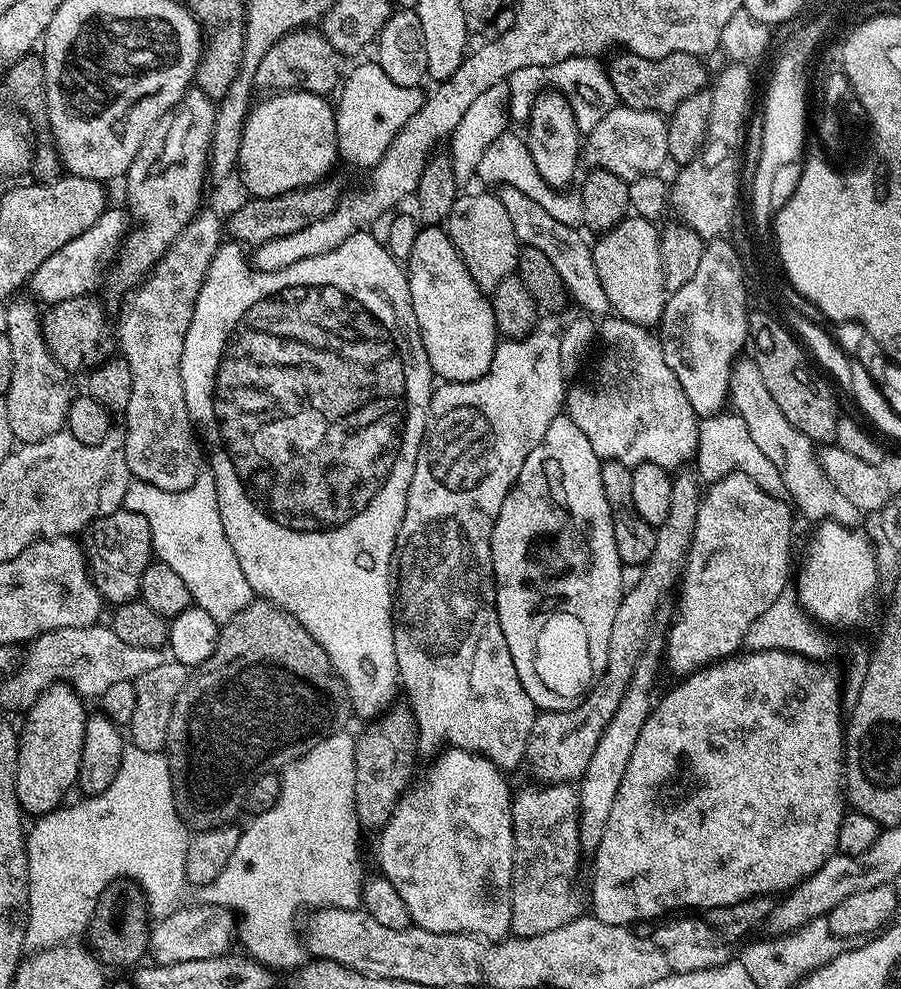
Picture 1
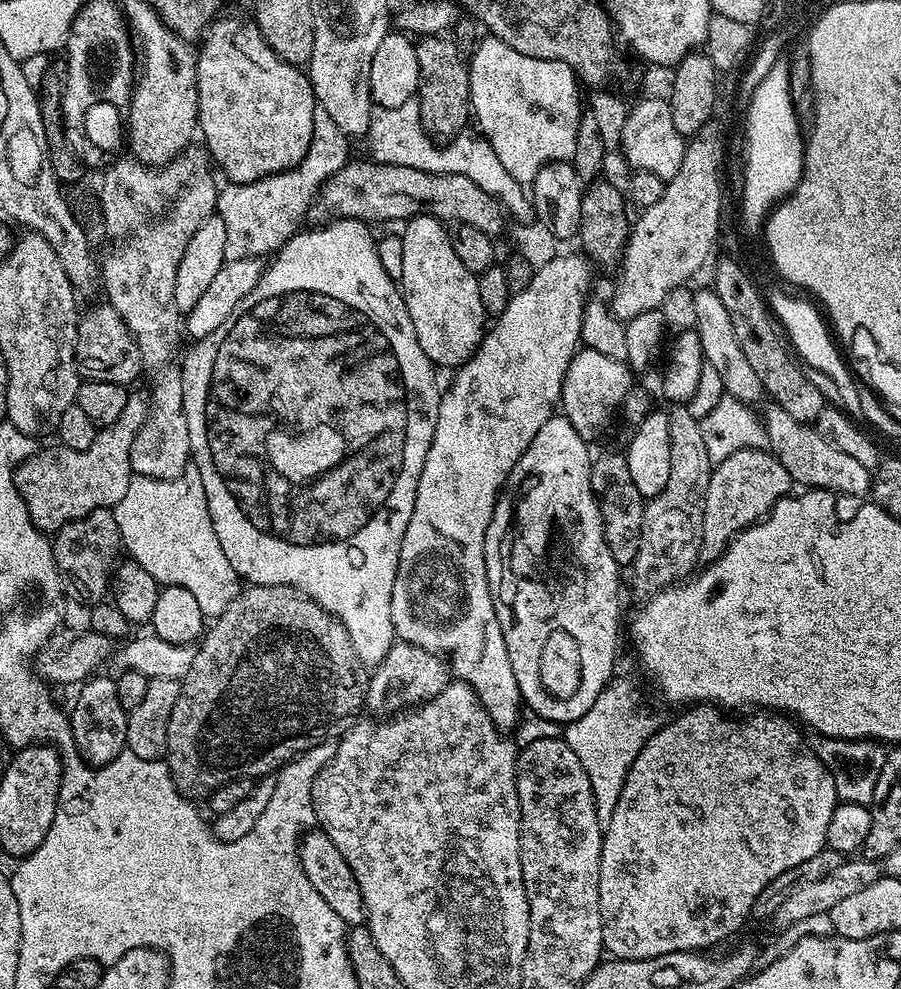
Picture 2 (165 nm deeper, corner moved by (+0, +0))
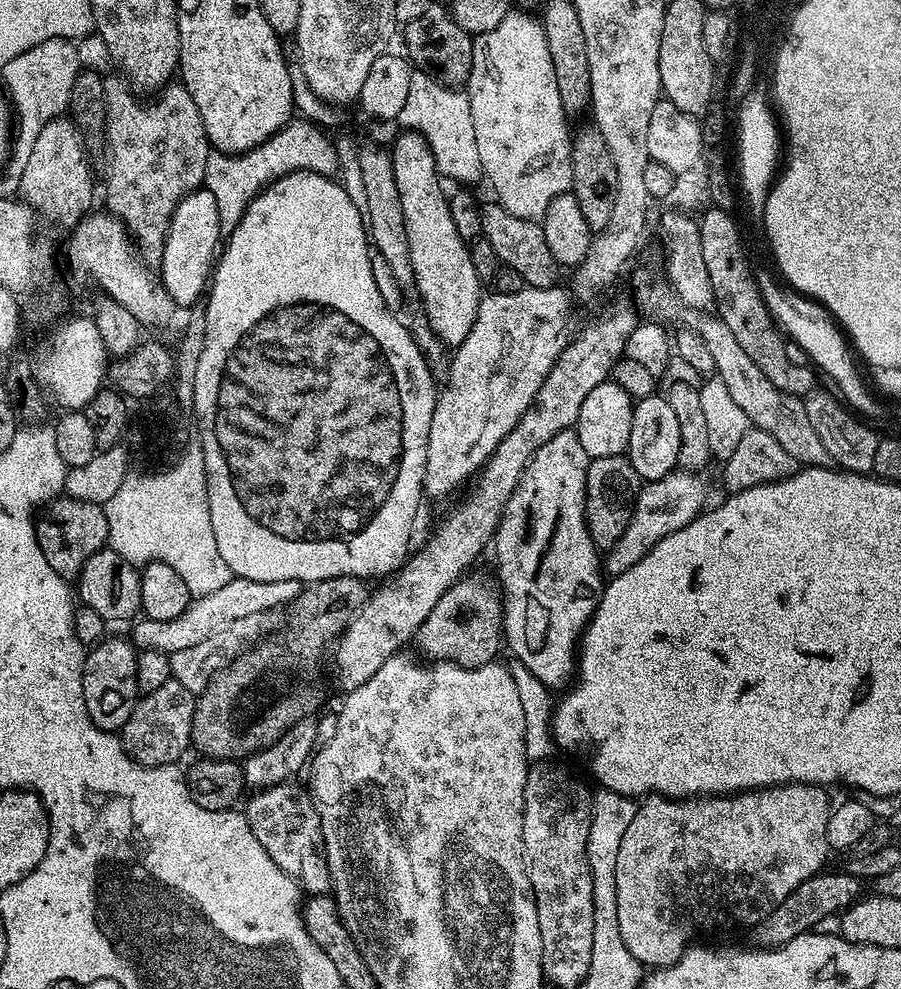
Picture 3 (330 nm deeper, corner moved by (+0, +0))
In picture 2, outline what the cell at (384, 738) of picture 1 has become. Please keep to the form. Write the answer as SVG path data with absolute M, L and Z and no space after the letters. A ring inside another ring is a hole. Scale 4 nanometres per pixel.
M405 640L393 642L386 658L375 665L373 672L376 673L373 676L371 673L366 684L366 704L369 709L372 707L380 712L376 714L399 714L411 710L442 694L450 682L450 665L445 657Z

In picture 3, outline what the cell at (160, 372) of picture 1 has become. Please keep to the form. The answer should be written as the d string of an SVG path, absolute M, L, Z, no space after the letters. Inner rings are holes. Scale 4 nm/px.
M123 75L104 76L106 94L106 157L108 156L108 185L104 192L108 195L107 211L117 216L128 229L144 263L159 265L166 234L170 230L176 204L186 198L195 188L203 185L206 158L210 151L208 135L202 126L202 114L194 106L194 98L184 88L183 83L169 82L160 89L149 104L143 104L131 84Z

